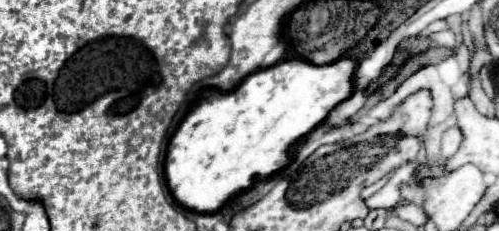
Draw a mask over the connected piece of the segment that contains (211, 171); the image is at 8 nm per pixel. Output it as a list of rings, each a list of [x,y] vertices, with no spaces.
[[[286,59],[268,69],[248,75],[234,91],[206,93],[198,105],[184,117],[178,131],[168,143],[166,153],[166,181],[176,201],[198,213],[218,211],[232,195],[242,193],[254,185],[258,177],[270,177],[290,163],[290,149],[344,99],[352,95],[352,75],[356,63],[338,59],[328,65],[314,65],[304,59]]]

